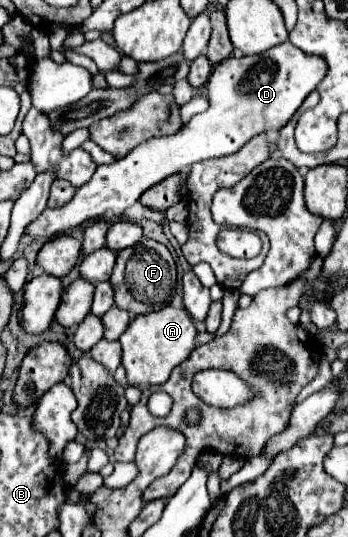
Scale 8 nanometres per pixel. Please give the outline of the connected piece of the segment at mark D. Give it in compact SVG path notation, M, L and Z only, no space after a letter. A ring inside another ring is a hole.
M285 41L283 45L259 55L241 59L227 57L213 69L207 81L209 109L205 113L195 115L171 137L145 141L113 165L99 165L93 177L77 189L75 199L63 207L47 207L33 223L29 223L27 233L33 239L53 239L55 235L63 235L89 219L119 219L123 211L131 207L149 187L157 185L169 175L181 173L197 161L219 159L237 153L257 133L279 131L301 107L303 99L317 89L325 73L327 65L321 61L321 57L309 57L291 41Z

